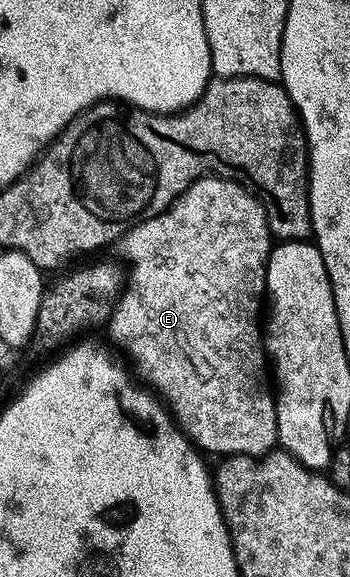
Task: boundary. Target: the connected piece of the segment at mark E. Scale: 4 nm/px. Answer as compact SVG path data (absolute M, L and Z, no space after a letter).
M218 175L196 178L165 211L153 216L152 219L144 219L129 226L118 243L118 247L124 250L124 259L129 263L129 267L127 265L126 282L123 284L123 290L120 292L106 326L106 332L112 338L111 346L113 348L121 347L128 354L127 362L130 364L135 378L159 396L164 406L171 411L176 426L192 440L193 444L201 452L213 451L216 457L229 455L259 457L273 450L278 443L276 438L276 395L273 384L270 382L270 363L266 358L262 338L262 304L266 299L264 278L268 268L268 255L272 252L273 246L274 236L268 227L268 212L265 211L263 203L243 182L232 177Z

